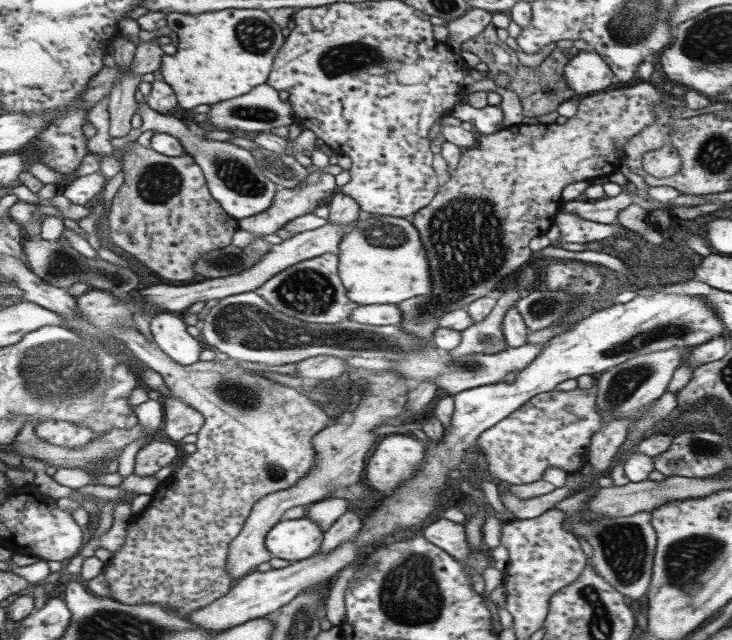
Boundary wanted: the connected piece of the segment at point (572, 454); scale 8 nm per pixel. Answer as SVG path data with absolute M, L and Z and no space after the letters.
M596 377L590 390L548 391L537 394L503 421L487 428L476 446L488 461L488 471L502 485L530 484L544 476L546 468L560 468L568 474L579 472L586 464L592 435L602 427L602 416L596 404Z

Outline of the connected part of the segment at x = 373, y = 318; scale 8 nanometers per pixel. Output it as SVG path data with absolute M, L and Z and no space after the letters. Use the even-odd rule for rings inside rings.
M396 304L358 305L346 320L369 326L398 326L402 311Z

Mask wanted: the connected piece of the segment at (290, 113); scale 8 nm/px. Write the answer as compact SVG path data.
M260 84L256 90L244 94L242 98L234 98L228 102L214 104L212 110L207 112L207 118L218 128L235 128L246 130L246 132L270 131L273 127L290 126L294 122L294 110L289 100L282 101L278 96L278 90L269 84Z

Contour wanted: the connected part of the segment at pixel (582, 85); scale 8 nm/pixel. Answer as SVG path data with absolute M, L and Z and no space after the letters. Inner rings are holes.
M580 50L566 63L564 80L570 90L586 95L601 92L616 81L610 66L593 50Z

